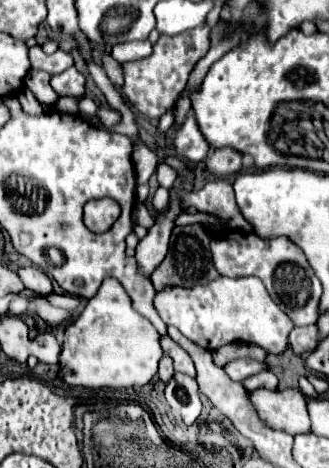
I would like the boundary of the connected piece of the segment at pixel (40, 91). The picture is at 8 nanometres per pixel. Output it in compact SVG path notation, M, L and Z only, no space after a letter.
M30 69L30 75L26 77L26 85L34 91L36 99L40 103L48 103L48 105L52 105L52 103L58 101L58 95L50 87L50 77L52 77L50 73L40 71L40 69Z

